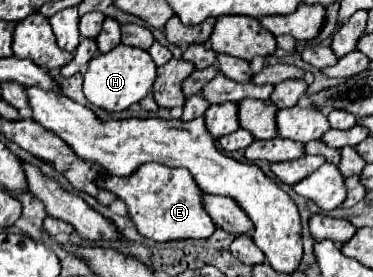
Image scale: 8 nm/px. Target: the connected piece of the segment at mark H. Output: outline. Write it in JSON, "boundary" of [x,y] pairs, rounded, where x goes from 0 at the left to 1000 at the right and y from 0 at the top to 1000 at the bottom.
{"boundary":[[[319,155],[298,191],[255,199],[233,235],[239,242],[223,264],[223,336],[244,372],[287,401],[330,401],[378,365],[410,314],[421,264],[421,235],[405,227],[405,199],[389,177],[340,170],[330,155]]]}

